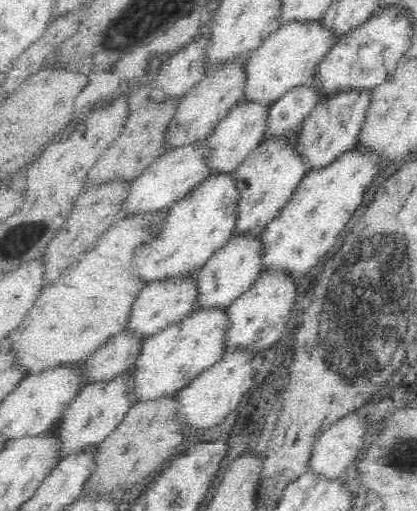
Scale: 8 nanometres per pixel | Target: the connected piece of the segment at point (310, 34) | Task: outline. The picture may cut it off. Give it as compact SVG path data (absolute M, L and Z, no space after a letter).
M319 19L313 22L287 22L280 24L263 44L251 51L244 60L245 80L239 102L254 102L271 106L297 86L308 85L313 80L319 61L335 44L333 35L325 30Z

